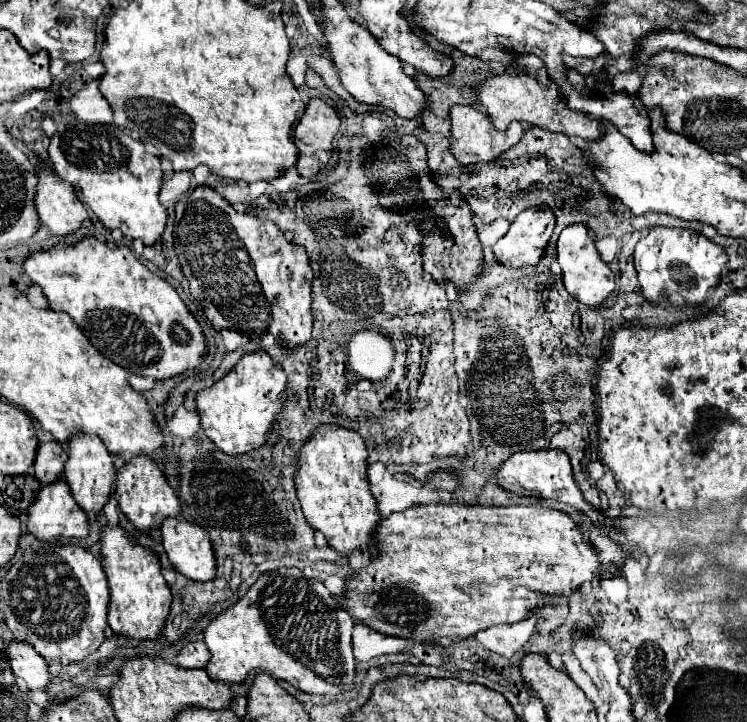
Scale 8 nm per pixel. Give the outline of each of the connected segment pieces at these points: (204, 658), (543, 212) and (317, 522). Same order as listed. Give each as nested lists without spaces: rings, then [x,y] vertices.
[[[202,640],[188,642],[176,656],[176,666],[180,668],[204,668],[210,658],[210,652]]]
[[[548,206],[520,212],[510,230],[494,244],[494,256],[510,268],[536,266],[554,232],[556,216]]]
[[[338,424],[318,426],[304,442],[304,448],[300,448],[296,492],[302,512],[308,524],[320,530],[340,556],[354,550],[370,552],[370,538],[380,520],[376,500],[368,488],[366,456],[364,438],[356,430],[348,430]]]

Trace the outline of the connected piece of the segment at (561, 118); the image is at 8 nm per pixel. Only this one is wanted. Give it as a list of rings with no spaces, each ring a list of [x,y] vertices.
[[[512,54],[512,62],[506,70],[494,72],[486,76],[480,84],[472,86],[482,108],[486,110],[488,118],[492,120],[494,128],[506,130],[512,120],[526,120],[550,132],[560,132],[568,136],[580,136],[584,140],[600,138],[600,122],[588,114],[572,112],[564,104],[564,96],[560,96],[558,86],[550,80],[544,62],[536,54]]]

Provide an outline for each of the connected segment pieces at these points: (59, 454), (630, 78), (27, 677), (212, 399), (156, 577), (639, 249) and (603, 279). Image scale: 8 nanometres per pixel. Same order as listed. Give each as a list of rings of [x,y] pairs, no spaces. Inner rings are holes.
[[[56,440],[40,442],[36,450],[36,460],[34,460],[34,476],[42,484],[54,482],[62,474],[64,462],[66,462],[66,450],[60,442]]]
[[[636,68],[632,72],[624,72],[624,76],[614,76],[610,84],[614,90],[626,92],[626,94],[636,94],[640,88],[640,76],[636,76]]]
[[[8,640],[6,652],[10,660],[10,668],[14,676],[26,682],[26,688],[30,690],[44,690],[50,682],[48,676],[48,664],[44,658],[38,656],[38,652],[32,648],[32,644],[24,640]]]
[[[266,350],[244,354],[216,384],[196,392],[194,402],[204,434],[226,454],[244,454],[258,448],[264,444],[266,432],[272,428],[276,414],[282,408],[284,388],[286,374],[272,362]]]
[[[106,524],[100,534],[100,554],[102,566],[110,584],[110,604],[108,604],[108,624],[116,634],[126,634],[130,638],[156,638],[160,626],[164,624],[172,594],[160,574],[160,560],[148,548],[130,540],[128,532],[120,524]]]
[[[652,226],[648,228],[648,234],[640,238],[634,250],[634,266],[638,272],[642,294],[650,298],[650,302],[660,304],[664,308],[682,306],[684,302],[692,306],[704,302],[708,290],[718,284],[726,262],[728,256],[722,246],[714,244],[700,232],[688,228]]]
[[[576,222],[568,224],[558,238],[558,262],[562,266],[562,282],[566,284],[566,290],[580,300],[586,306],[600,306],[604,298],[614,290],[614,272],[608,268],[606,262],[602,262],[594,238],[590,236],[590,230],[586,224]]]

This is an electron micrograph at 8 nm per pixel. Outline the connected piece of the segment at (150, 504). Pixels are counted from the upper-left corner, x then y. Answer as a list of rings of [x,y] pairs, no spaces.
[[[136,456],[130,462],[126,462],[122,468],[118,468],[114,496],[120,504],[120,510],[142,532],[150,532],[152,526],[160,526],[166,518],[174,518],[180,514],[180,500],[176,496],[176,490],[168,484],[158,464],[148,456]]]

